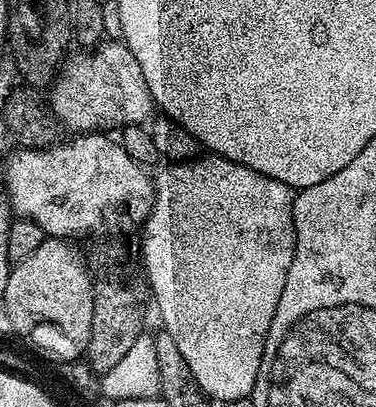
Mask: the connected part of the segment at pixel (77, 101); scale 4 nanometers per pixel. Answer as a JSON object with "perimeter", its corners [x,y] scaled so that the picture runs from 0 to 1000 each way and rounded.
{"perimeter":[[[285,96],[247,123],[207,123],[173,140],[170,155],[152,170],[152,194],[141,199],[128,263],[144,278],[168,317],[189,314],[197,329],[303,319],[343,305],[386,307],[412,283],[415,258],[394,221],[394,201],[383,201],[383,179],[372,174],[372,152],[362,152],[362,133],[340,123],[322,96]]]}

